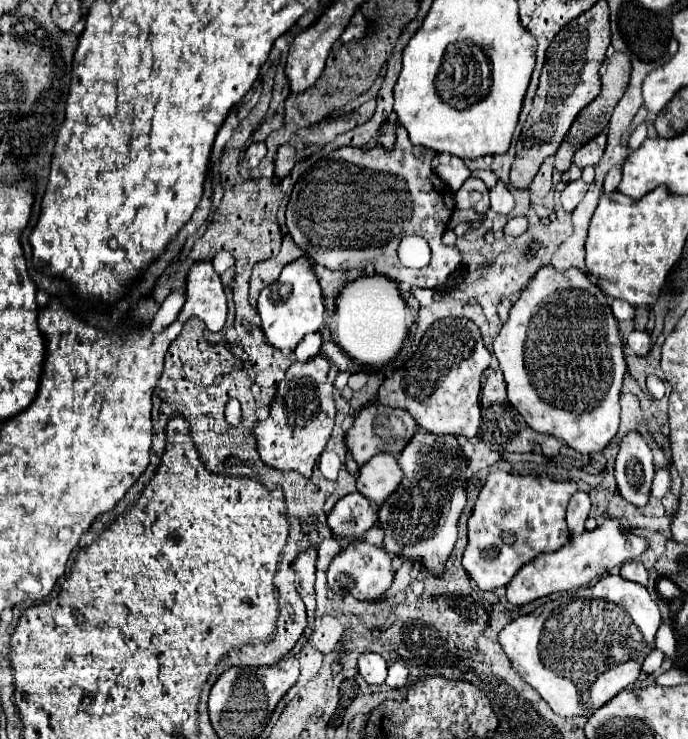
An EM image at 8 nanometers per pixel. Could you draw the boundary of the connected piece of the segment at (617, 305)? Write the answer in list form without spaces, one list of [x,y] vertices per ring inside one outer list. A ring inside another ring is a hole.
[[[620,299],[612,301],[612,313],[618,321],[628,321],[628,319],[634,319],[634,315],[636,315],[634,307],[628,305],[626,301],[620,301]]]

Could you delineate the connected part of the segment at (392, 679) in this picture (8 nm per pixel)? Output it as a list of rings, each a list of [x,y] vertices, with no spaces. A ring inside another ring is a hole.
[[[392,663],[392,665],[388,665],[388,677],[386,677],[386,685],[388,685],[388,687],[392,687],[392,689],[406,687],[406,685],[408,685],[406,677],[408,677],[406,665],[402,665],[402,663]]]

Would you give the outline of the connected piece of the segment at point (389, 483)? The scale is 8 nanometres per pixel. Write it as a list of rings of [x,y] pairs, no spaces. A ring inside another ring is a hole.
[[[380,453],[360,467],[358,491],[374,505],[382,505],[386,497],[400,487],[402,477],[404,475],[398,461],[388,453]]]

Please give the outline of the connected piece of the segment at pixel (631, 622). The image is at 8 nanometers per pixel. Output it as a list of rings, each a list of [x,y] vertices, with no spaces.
[[[606,575],[590,587],[564,593],[532,613],[510,621],[498,635],[504,653],[520,677],[532,685],[560,717],[590,717],[612,697],[632,685],[642,669],[644,655],[654,649],[654,635],[662,615],[648,589],[620,575]]]

